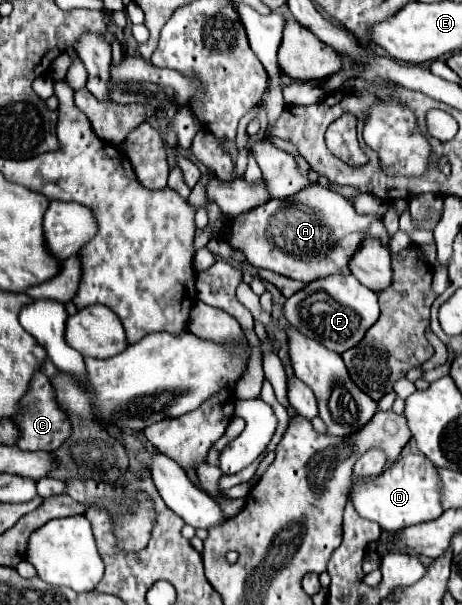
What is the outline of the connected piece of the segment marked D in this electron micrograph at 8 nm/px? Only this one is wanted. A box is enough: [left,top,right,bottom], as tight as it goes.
[351,453,443,531]

